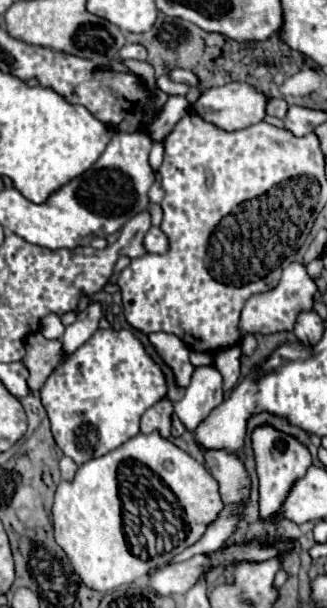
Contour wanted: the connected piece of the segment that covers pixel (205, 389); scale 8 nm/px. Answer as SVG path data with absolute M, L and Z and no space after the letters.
M213 365L195 367L185 397L173 405L177 417L193 433L195 427L223 401L223 377Z

